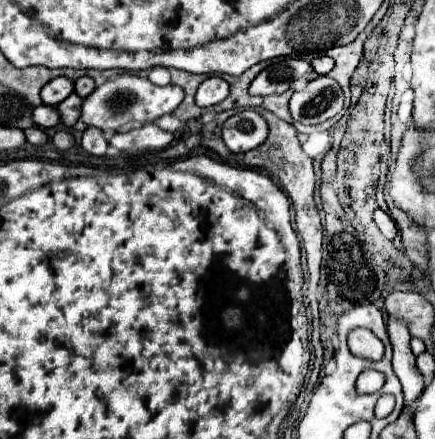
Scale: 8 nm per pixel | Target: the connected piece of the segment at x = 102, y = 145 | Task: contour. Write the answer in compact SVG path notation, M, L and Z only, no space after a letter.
M86 128L86 132L82 134L82 148L86 152L90 152L92 156L104 156L108 142L102 136L102 130L98 128Z

